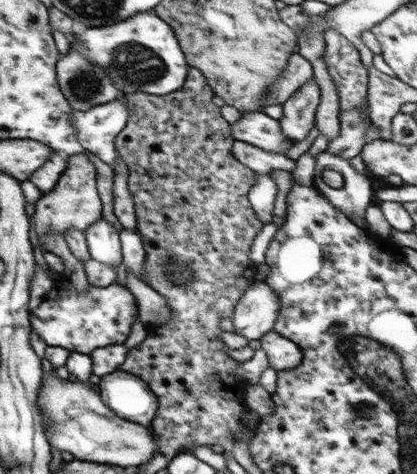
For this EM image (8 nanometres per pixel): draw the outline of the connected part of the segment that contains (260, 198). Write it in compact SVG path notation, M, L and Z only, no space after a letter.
M256 173L256 184L248 191L248 200L263 224L272 222L277 192L276 181L270 175Z

